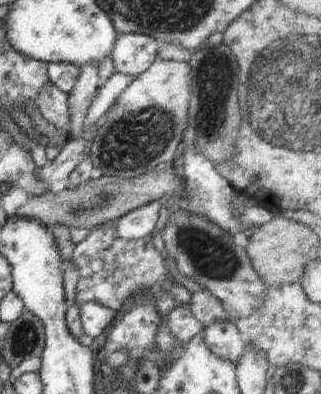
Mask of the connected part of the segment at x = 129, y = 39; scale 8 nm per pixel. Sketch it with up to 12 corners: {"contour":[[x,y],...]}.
{"contour":[[119,34],[111,52],[119,73],[138,76],[158,58],[149,34]]}

